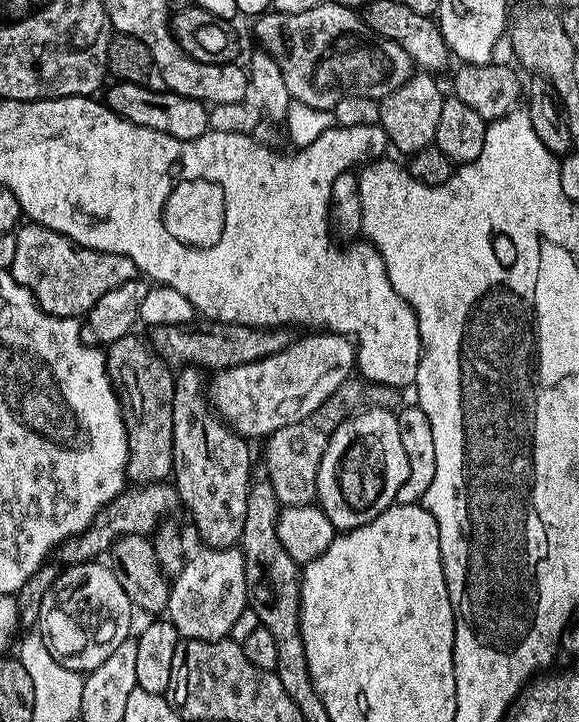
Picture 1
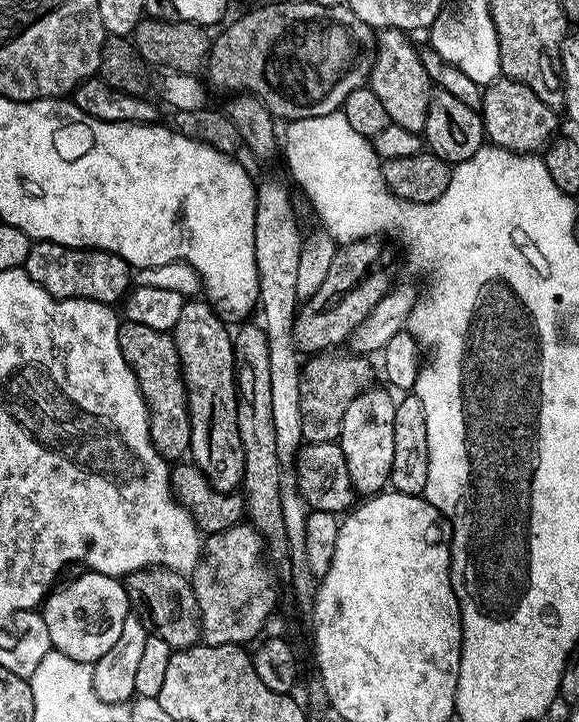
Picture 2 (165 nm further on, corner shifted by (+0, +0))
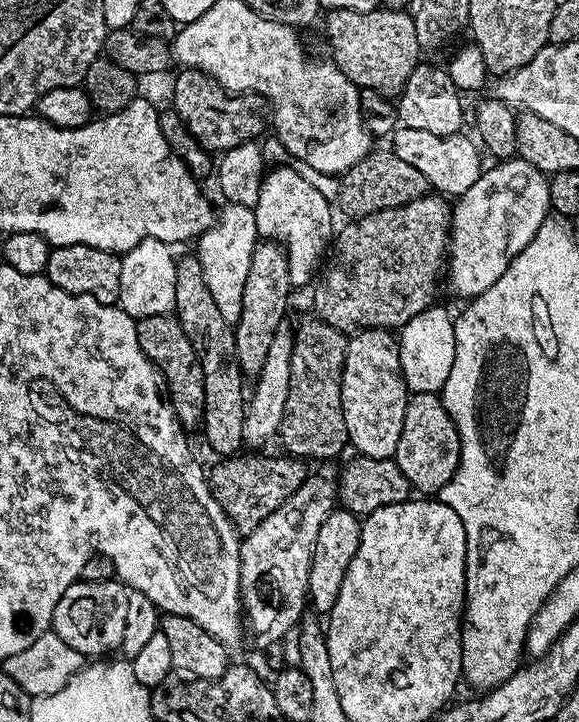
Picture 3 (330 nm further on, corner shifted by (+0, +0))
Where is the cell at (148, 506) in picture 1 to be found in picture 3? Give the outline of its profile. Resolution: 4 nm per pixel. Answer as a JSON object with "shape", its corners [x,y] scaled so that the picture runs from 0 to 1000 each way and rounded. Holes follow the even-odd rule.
{"shape":[[[402,629],[392,634],[375,636],[375,643],[368,648],[361,647],[356,654],[359,672],[377,701],[383,701],[383,706],[415,740],[435,737],[439,729],[446,729],[446,723],[466,717],[466,712],[473,712],[473,706],[494,698],[535,658],[534,644],[523,636],[506,634],[496,629],[421,630]]]}

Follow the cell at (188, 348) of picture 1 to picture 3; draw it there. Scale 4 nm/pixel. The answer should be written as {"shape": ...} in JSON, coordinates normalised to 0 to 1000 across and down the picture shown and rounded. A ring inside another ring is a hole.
{"shape":[[[741,269],[715,280],[701,280],[701,285],[653,291],[646,296],[601,307],[589,321],[585,317],[577,332],[577,349],[580,343],[582,355],[575,357],[573,367],[570,360],[551,384],[554,388],[546,399],[544,436],[582,454],[585,460],[610,463],[608,460],[618,458],[620,454],[689,457],[708,446],[708,440],[729,435],[736,427],[748,425],[755,420],[753,403],[758,402],[760,393],[763,399],[763,378],[775,353],[781,289],[782,284],[765,270]]]}

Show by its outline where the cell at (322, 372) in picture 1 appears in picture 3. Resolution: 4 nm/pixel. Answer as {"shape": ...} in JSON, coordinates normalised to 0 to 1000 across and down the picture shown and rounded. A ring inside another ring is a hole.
{"shape":[[[896,216],[853,229],[831,237],[826,251],[805,263],[805,269],[789,273],[781,289],[770,393],[808,416],[831,410],[874,377],[881,363],[921,334],[936,307],[948,303],[952,295],[948,245],[941,240]]]}

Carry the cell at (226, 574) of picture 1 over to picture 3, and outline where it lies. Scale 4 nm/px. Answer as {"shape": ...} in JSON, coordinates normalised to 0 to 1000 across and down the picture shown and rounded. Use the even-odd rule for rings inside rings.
{"shape":[[[560,645],[553,659],[534,658],[522,668],[522,673],[501,688],[497,695],[466,717],[446,723],[435,737],[427,738],[415,751],[415,835],[418,853],[425,860],[425,870],[442,880],[442,892],[456,898],[461,892],[482,893],[497,875],[506,874],[518,864],[527,852],[532,830],[532,802],[535,801],[535,778],[542,751],[549,745],[549,729],[563,723],[563,712],[570,712],[584,698],[582,650]]]}

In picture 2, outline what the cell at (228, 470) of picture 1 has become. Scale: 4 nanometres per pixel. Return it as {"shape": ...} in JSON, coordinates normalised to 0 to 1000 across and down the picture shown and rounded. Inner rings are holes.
{"shape":[[[352,413],[320,414],[314,440],[297,453],[297,467],[307,485],[311,510],[318,515],[318,532],[325,537],[325,572],[332,586],[330,641],[356,657],[356,662],[377,679],[406,681],[421,663],[421,625],[418,607],[411,607],[411,568],[408,566],[408,497],[401,489],[402,461],[371,427]]]}

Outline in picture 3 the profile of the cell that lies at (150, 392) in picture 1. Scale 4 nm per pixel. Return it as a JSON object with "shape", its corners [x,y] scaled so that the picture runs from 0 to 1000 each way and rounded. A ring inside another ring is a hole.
{"shape":[[[302,436],[261,438],[235,445],[238,479],[245,479],[245,490],[261,501],[263,508],[280,522],[287,539],[287,553],[297,561],[304,583],[320,596],[344,594],[352,580],[352,558],[356,557],[356,535],[349,524],[349,501],[328,474],[321,468],[321,457],[314,457]]]}

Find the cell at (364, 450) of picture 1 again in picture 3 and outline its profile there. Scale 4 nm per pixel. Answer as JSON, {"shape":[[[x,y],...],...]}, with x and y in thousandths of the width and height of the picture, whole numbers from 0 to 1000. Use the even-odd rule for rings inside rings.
{"shape":[[[603,475],[591,518],[591,568],[606,619],[625,632],[675,637],[687,607],[694,607],[694,579],[701,579],[705,536],[691,511],[691,478]]]}

